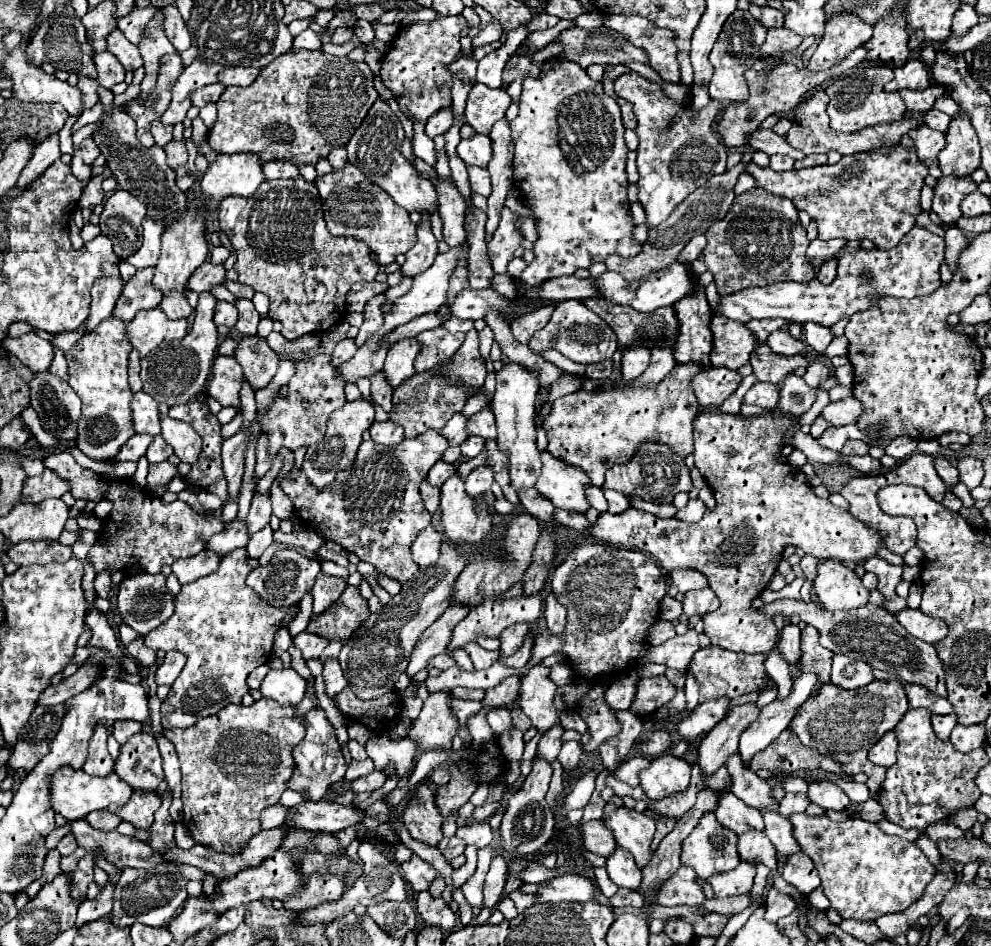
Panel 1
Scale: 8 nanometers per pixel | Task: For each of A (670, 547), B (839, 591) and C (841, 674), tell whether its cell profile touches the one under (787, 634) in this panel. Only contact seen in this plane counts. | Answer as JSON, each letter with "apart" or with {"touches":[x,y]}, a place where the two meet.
{"A":{"touches":[778,639]},"B":"apart","C":"apart"}

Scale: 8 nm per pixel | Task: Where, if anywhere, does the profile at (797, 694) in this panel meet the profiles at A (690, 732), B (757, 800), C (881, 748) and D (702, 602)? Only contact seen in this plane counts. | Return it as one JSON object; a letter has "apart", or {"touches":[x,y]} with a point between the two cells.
{"A":"apart","B":{"touches":[741,761]},"C":"apart","D":"apart"}

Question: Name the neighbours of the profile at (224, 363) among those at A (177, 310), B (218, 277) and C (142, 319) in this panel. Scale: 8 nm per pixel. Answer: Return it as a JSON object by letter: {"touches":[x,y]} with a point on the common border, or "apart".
{"A":"apart","B":"apart","C":"apart"}

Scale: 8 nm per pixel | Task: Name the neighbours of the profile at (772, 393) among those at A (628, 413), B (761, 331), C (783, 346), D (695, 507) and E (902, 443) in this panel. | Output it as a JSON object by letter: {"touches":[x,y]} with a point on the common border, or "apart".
{"A":"apart","B":"apart","C":"apart","D":"apart","E":"apart"}

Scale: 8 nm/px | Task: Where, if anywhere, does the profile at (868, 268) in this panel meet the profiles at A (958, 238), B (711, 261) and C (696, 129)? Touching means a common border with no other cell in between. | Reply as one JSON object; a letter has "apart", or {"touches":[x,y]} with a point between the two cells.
{"A":{"touches":[945,245]},"B":{"touches":[768,285]},"C":"apart"}

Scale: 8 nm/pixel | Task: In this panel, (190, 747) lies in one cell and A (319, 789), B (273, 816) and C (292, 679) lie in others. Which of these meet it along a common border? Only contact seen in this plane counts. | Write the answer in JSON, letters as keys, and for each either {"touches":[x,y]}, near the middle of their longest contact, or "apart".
{"A":{"touches":[292,753]},"B":{"touches":[262,811]},"C":{"touches":[278,701]}}

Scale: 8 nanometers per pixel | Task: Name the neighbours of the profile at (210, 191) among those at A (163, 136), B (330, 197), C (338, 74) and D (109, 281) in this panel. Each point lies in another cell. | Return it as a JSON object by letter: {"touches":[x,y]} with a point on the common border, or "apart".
{"A":"apart","B":"apart","C":{"touches":[242,152]},"D":"apart"}

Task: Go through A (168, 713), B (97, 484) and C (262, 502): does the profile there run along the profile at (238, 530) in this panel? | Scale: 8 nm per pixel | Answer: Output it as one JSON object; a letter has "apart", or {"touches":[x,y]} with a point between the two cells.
{"A":{"touches":[235,549]},"B":{"touches":[215,534]},"C":{"touches":[247,528]}}

